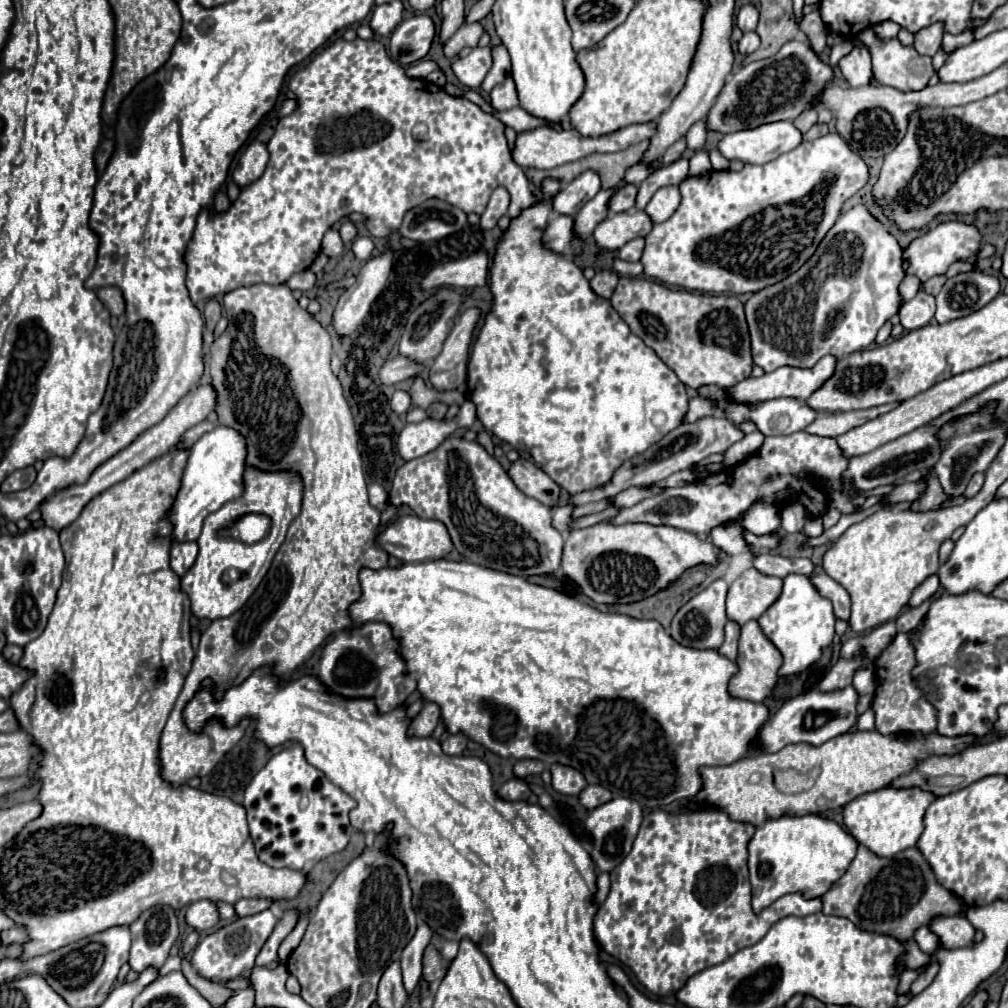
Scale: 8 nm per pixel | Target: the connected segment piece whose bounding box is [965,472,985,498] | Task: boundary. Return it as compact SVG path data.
M977 472L971 480L969 480L969 484L967 484L967 492L965 492L965 498L971 498L971 496L975 496L979 490L981 490L981 486L983 486L983 480L985 480L985 474L983 472Z

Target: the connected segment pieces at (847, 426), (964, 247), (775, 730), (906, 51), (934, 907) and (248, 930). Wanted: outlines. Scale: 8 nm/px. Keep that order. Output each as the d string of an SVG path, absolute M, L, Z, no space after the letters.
M899 402L895 404L883 404L879 408L867 408L867 410L855 410L855 412L839 412L839 414L819 414L807 428L807 434L813 436L827 436L827 438L835 438L841 436L857 426L863 426L869 420L875 420L887 412L891 412L893 408L897 408Z
M961 220L941 222L935 228L931 228L929 232L925 232L923 236L911 240L911 244L903 250L903 260L907 262L905 274L917 276L921 280L921 284L925 284L929 278L945 274L953 262L977 256L977 252L981 248L981 240L983 240L983 234L975 224L965 224Z
M853 686L833 692L809 690L805 694L799 694L787 700L783 708L775 716L771 716L771 720L761 728L759 744L763 746L765 752L779 752L789 744L821 746L831 738L845 734L857 726L857 718L859 718L857 702L859 702L859 692Z
M873 27L862 32L862 42L869 46L873 58L875 78L901 92L923 90L933 76L933 66L929 56L919 56L913 46L901 46L897 38L889 42L879 42Z
M859 844L851 866L823 894L823 914L847 916L863 930L891 932L891 936L907 940L907 944L911 944L911 948L907 948L907 968L913 970L929 962L929 958L917 950L917 944L913 942L915 928L927 926L937 914L953 914L957 910L957 898L937 882L933 868L919 848L907 848L893 858L881 858L867 846Z
M269 908L259 914L253 914L253 916L237 918L235 922L209 934L205 940L201 940L197 944L193 958L191 958L193 968L203 978L217 982L217 984L227 982L227 980L235 980L235 978L247 978L251 974L251 968L255 966L255 956L259 954L259 950L263 948L263 944L271 936L277 922L279 922L279 918Z

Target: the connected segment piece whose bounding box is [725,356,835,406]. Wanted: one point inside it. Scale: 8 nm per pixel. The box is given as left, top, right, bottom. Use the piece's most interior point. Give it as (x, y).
(797, 383)

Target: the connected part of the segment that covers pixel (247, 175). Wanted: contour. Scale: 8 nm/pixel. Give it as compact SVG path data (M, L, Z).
M253 140L247 144L247 148L243 150L235 170L233 170L233 180L239 184L239 186L247 186L251 184L253 180L257 180L265 166L267 166L267 160L269 160L269 152L267 152L267 146L259 140Z

